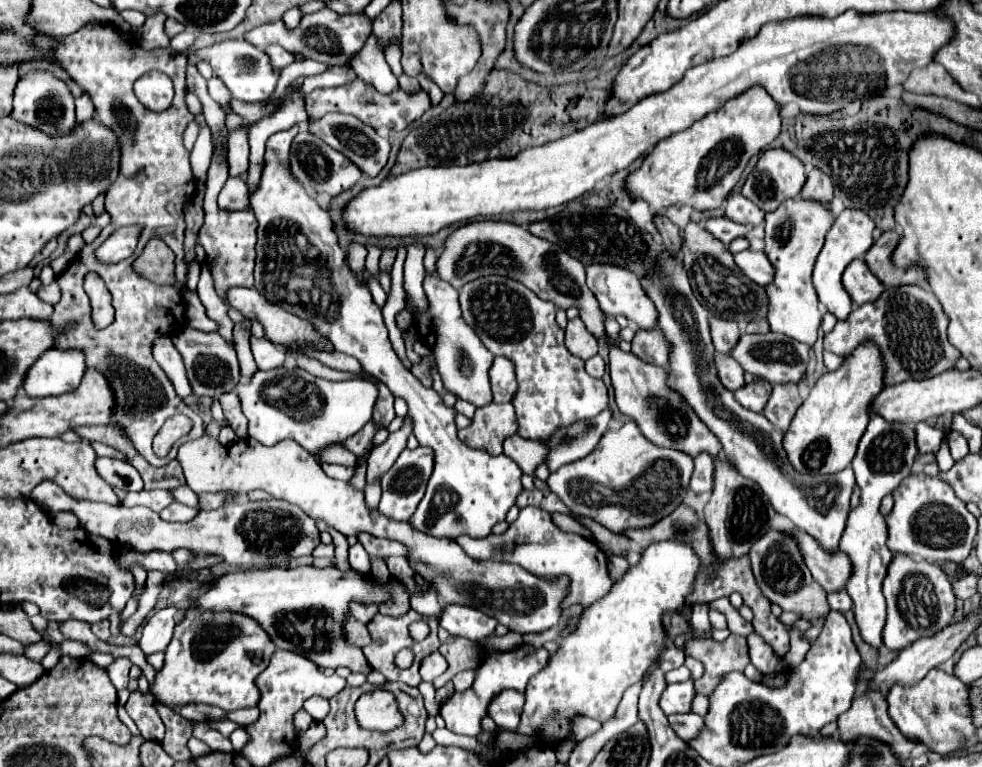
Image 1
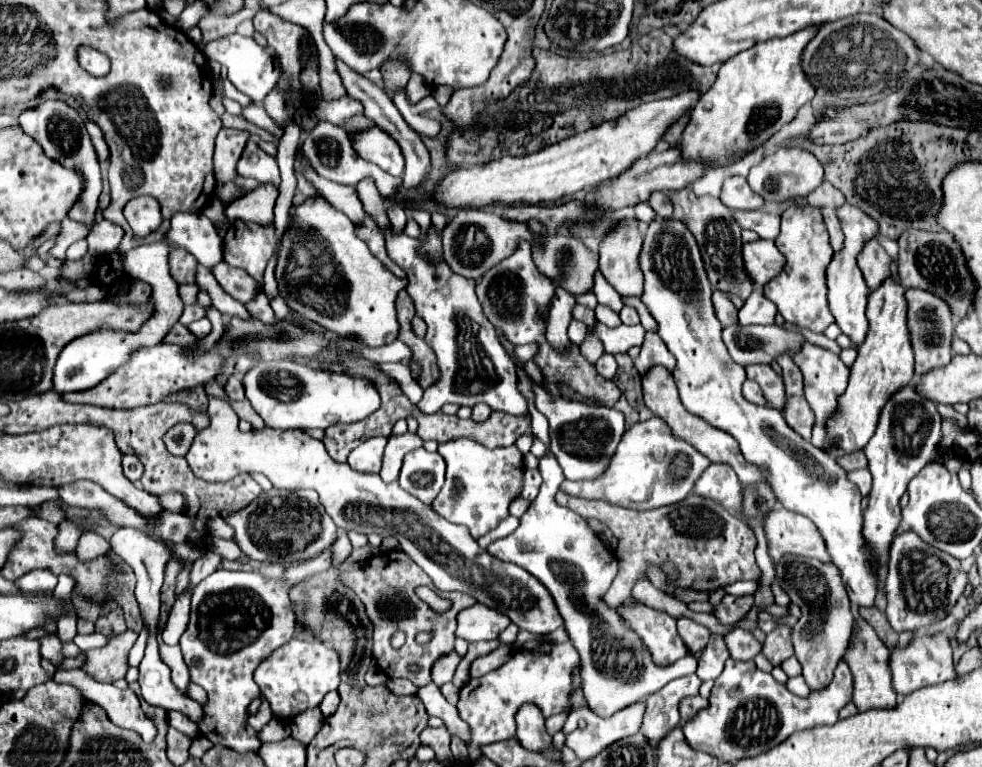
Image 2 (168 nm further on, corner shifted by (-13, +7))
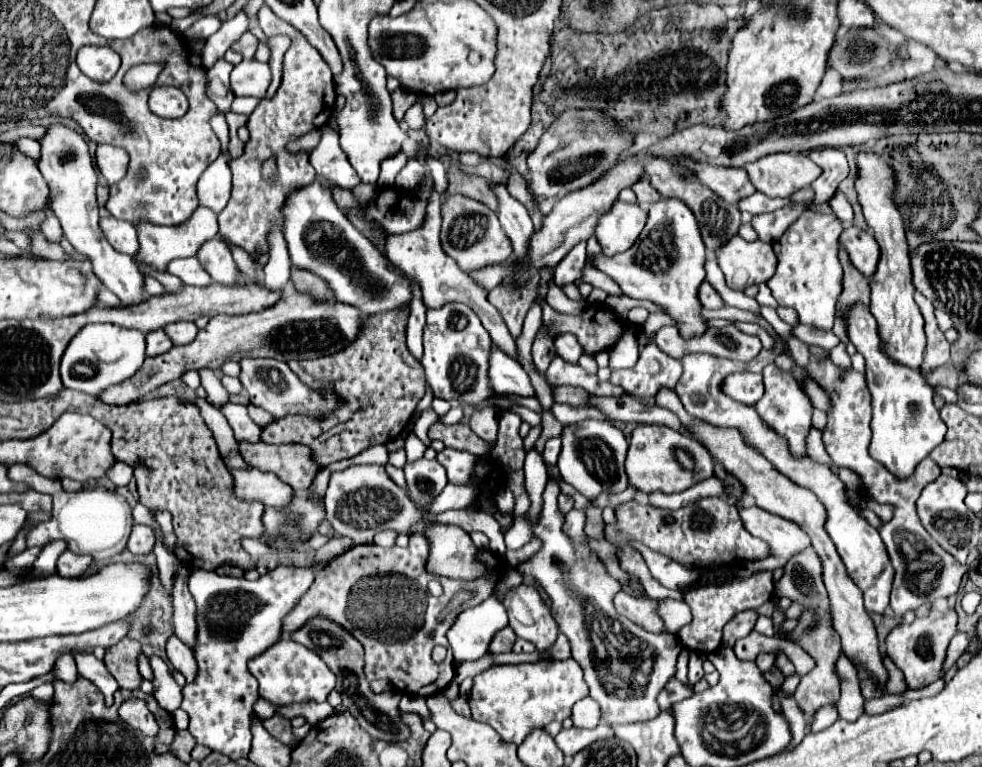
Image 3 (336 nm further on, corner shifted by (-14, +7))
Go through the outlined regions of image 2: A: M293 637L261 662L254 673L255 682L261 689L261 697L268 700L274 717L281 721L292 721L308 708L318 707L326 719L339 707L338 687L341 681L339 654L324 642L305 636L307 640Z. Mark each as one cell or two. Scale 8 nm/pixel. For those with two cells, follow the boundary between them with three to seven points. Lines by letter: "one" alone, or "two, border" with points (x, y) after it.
A: two, border (337, 691), (330, 691), (320, 701), (318, 707)

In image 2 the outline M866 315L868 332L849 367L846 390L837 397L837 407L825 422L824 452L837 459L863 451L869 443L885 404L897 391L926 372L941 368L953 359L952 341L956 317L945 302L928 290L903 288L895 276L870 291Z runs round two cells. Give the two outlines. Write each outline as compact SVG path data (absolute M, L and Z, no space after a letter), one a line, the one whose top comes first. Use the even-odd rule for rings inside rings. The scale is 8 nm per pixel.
M895 276L887 278L880 288L870 291L866 315L868 318L868 332L862 344L857 349L855 361L849 367L849 379L846 390L837 397L837 407L825 422L824 452L829 457L837 459L858 451L863 451L869 443L877 424L879 416L885 404L889 402L897 391L904 386L915 382L914 379L914 355L910 346L910 335L906 321L907 301L904 297L906 289L896 280Z
M908 288L904 292L907 301L906 321L910 335L910 346L914 355L914 379L921 379L926 372L941 368L953 359L952 341L954 337L954 328L956 326L956 317L945 302L928 290L919 288Z

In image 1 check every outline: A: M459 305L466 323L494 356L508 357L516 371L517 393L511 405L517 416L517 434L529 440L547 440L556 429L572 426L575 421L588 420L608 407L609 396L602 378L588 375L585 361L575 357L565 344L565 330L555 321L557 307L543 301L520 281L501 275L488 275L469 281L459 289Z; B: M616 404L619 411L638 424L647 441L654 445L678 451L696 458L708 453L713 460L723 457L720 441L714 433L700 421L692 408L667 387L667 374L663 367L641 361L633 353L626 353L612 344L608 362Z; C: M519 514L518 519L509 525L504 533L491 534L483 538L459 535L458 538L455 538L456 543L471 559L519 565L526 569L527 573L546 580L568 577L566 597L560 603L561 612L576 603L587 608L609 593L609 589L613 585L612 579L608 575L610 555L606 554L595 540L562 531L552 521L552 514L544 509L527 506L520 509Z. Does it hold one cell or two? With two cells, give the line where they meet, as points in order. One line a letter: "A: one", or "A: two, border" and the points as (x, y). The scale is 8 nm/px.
A: one
B: one
C: one

